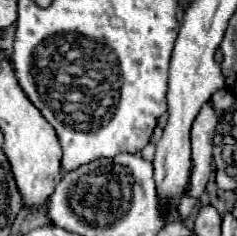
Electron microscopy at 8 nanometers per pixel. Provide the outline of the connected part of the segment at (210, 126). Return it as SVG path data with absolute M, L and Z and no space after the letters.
M204 104L192 124L192 176L188 182L188 192L186 196L182 196L178 206L180 218L186 218L192 212L208 184L212 170L212 138L216 134L216 126L218 118L214 114L214 108L210 104Z

